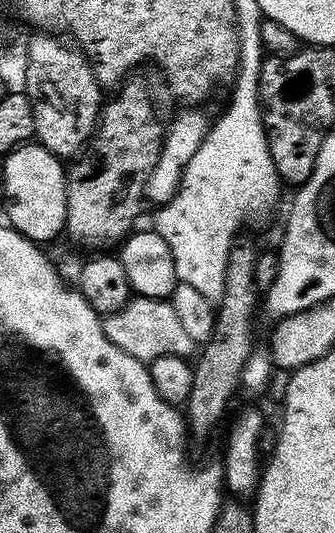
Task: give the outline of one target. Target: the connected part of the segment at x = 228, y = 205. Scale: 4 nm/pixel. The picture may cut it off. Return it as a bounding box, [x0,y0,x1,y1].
[153,21,284,305]

